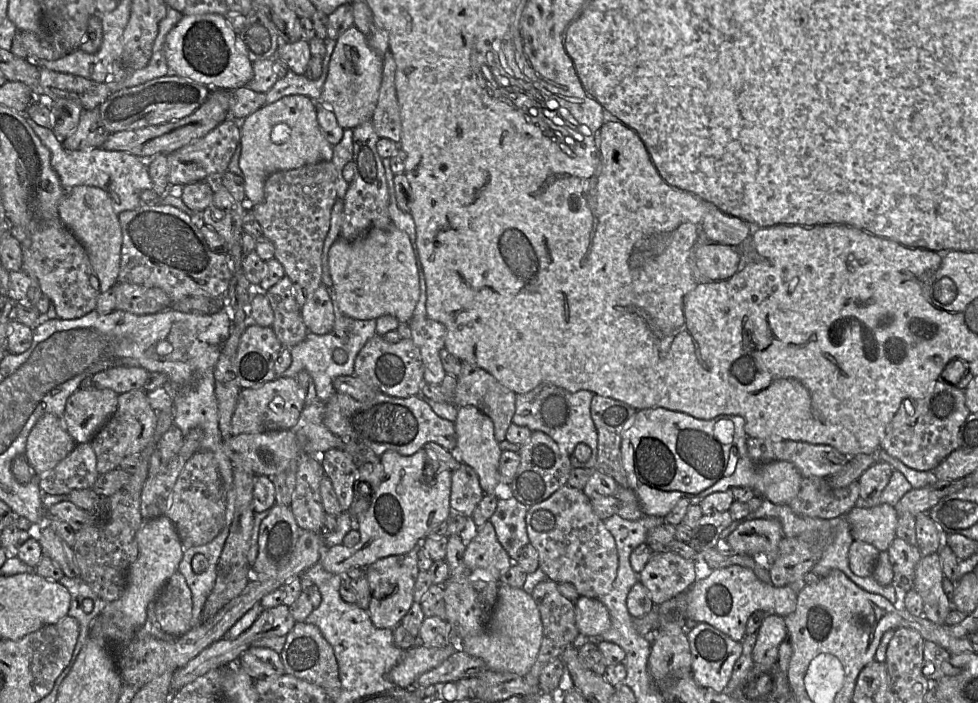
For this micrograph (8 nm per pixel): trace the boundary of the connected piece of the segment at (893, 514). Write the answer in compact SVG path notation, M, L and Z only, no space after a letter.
M890 504L870 508L852 508L847 514L854 540L872 544L880 552L888 550L897 537L898 514Z

